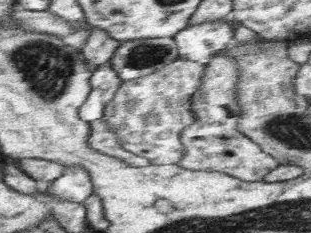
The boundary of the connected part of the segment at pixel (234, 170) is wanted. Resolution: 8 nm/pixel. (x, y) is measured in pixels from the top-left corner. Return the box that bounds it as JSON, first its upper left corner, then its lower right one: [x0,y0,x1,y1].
[179,49,281,182]

